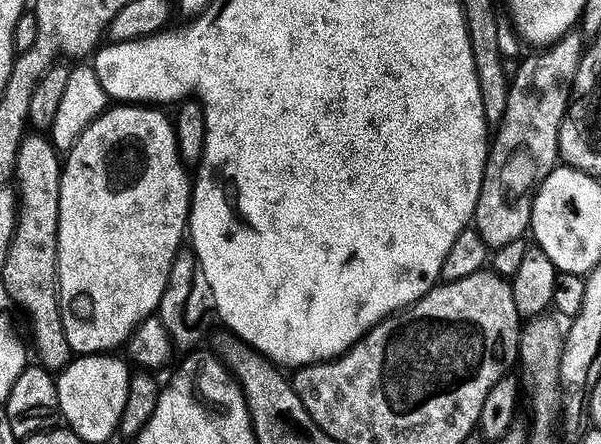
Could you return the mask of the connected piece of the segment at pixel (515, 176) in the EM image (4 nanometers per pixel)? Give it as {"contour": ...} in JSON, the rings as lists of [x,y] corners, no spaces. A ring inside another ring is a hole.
{"contour":[[[567,34],[551,47],[535,53],[532,59],[527,59],[520,65],[519,72],[516,75],[514,72],[511,79],[509,105],[501,124],[501,130],[511,138],[511,152],[499,167],[499,183],[511,200],[507,207],[499,207],[492,213],[492,220],[478,220],[477,230],[483,234],[488,248],[507,246],[510,242],[522,240],[528,234],[531,210],[534,207],[531,196],[560,166],[558,138],[562,123],[569,117],[570,111],[567,110],[573,104],[574,78],[585,52],[585,42],[577,34]]]}

